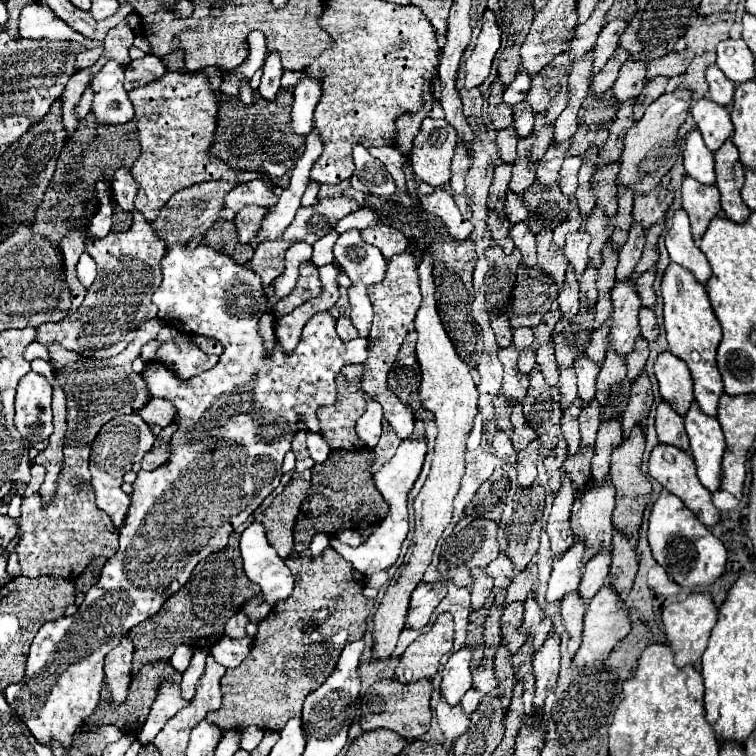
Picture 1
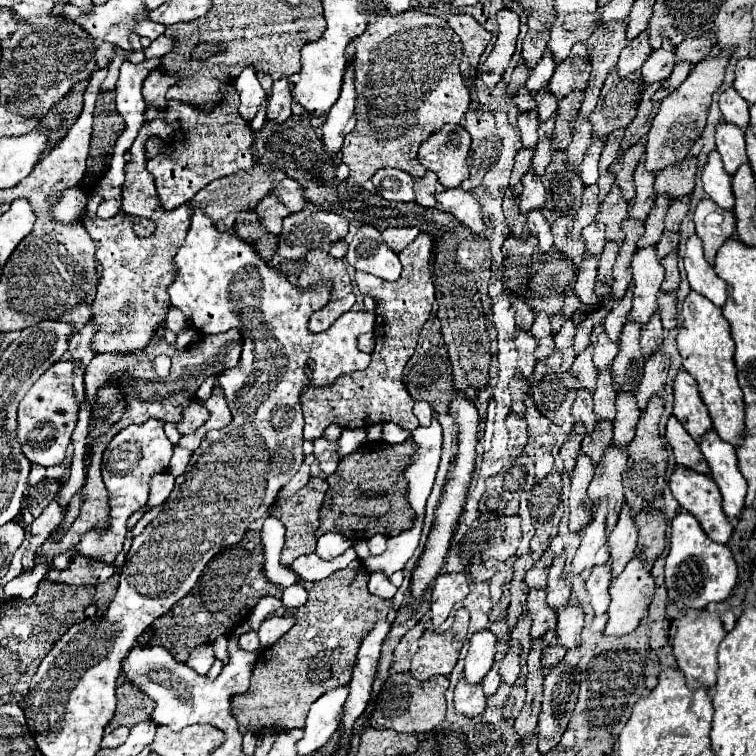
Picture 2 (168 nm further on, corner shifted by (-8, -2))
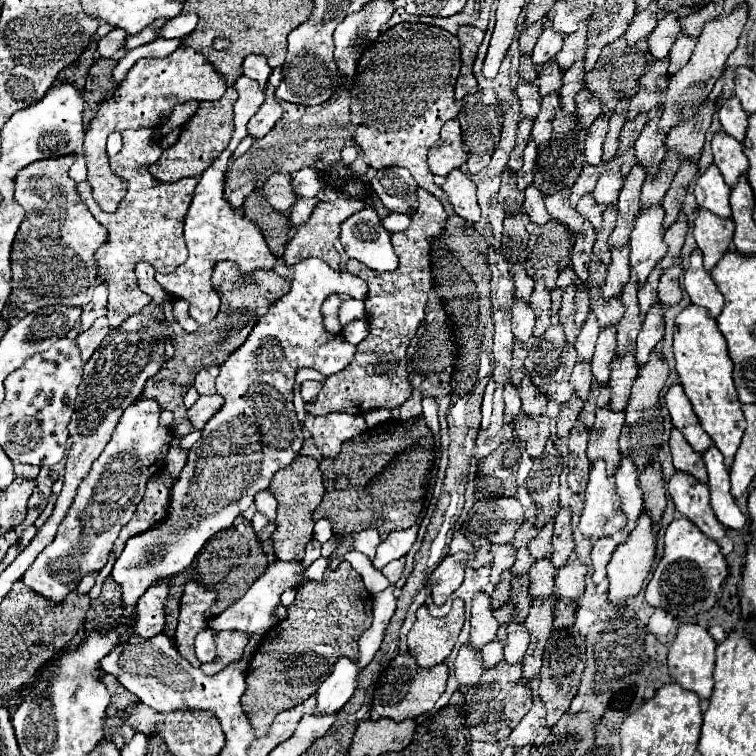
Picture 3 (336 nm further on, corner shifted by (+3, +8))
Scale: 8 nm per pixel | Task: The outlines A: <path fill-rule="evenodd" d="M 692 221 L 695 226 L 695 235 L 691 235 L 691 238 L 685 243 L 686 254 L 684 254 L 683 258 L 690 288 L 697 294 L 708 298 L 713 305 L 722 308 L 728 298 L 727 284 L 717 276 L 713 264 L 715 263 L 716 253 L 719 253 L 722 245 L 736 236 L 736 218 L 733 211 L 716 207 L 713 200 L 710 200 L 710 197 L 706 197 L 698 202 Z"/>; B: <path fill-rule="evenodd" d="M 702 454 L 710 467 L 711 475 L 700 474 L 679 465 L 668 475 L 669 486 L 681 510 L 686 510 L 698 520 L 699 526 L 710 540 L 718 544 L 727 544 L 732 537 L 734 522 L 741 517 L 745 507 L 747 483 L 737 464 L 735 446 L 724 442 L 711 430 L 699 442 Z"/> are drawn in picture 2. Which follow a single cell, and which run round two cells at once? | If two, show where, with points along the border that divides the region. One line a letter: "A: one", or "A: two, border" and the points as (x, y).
A: two, border (695, 235), (702, 243), (704, 258), (712, 265)
B: two, border (711, 475), (710, 478), (717, 485), (720, 494), (722, 511), (732, 520)

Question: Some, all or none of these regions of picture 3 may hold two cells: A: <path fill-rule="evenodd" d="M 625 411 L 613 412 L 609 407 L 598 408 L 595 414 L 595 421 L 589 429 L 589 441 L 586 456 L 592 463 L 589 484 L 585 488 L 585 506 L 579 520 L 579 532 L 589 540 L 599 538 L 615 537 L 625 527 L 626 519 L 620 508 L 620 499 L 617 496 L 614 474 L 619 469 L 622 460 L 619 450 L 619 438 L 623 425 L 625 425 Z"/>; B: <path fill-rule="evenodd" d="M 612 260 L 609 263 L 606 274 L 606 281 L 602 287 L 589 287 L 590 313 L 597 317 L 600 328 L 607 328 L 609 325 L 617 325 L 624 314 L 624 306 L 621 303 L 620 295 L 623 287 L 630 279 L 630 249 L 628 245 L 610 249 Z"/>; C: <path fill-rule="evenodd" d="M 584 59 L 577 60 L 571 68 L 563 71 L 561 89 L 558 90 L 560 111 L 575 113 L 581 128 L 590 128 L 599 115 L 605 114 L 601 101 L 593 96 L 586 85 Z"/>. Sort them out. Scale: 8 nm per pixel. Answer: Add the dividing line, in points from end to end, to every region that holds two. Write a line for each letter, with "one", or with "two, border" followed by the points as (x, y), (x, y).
A: two, border (592, 463), (595, 460), (602, 460), (607, 474), (612, 478)
B: two, border (600, 287), (601, 295), (606, 301), (617, 296), (619, 297)
C: two, border (585, 86), (574, 96), (575, 112)

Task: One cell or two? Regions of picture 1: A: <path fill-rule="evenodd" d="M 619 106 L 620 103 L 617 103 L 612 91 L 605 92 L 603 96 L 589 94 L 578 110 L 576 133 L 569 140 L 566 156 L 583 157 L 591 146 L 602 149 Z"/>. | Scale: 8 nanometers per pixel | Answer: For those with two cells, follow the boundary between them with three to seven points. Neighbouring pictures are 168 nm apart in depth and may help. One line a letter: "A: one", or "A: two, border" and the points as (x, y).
A: one

